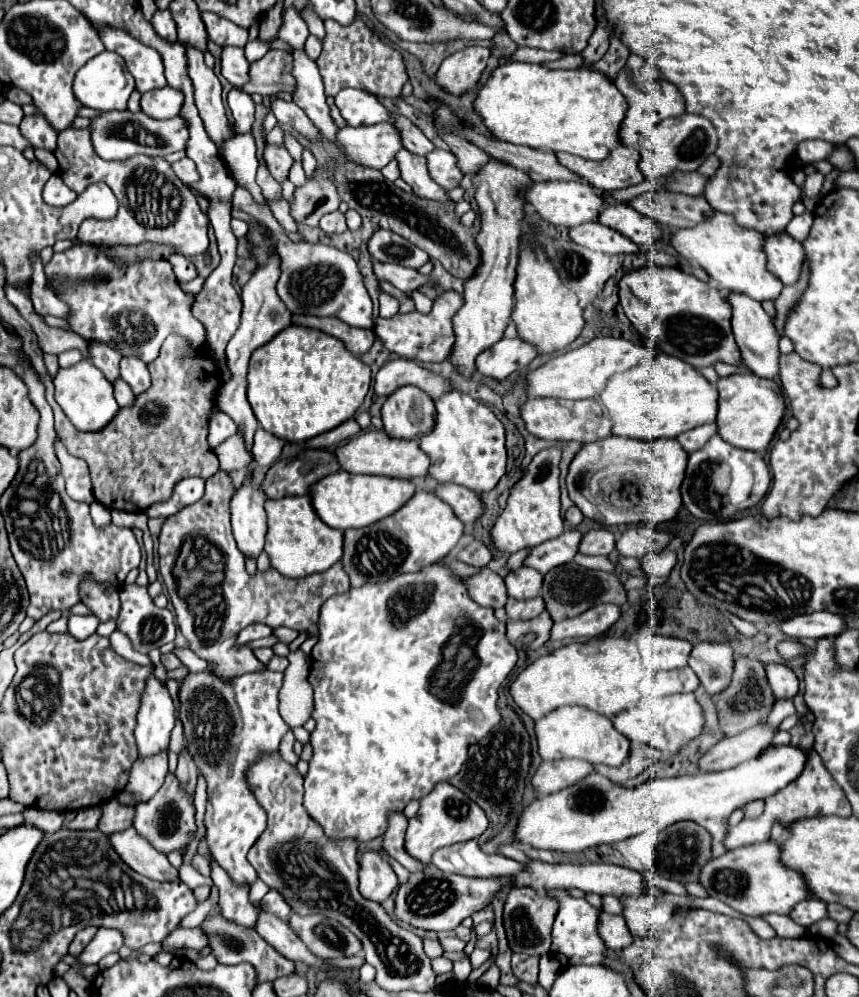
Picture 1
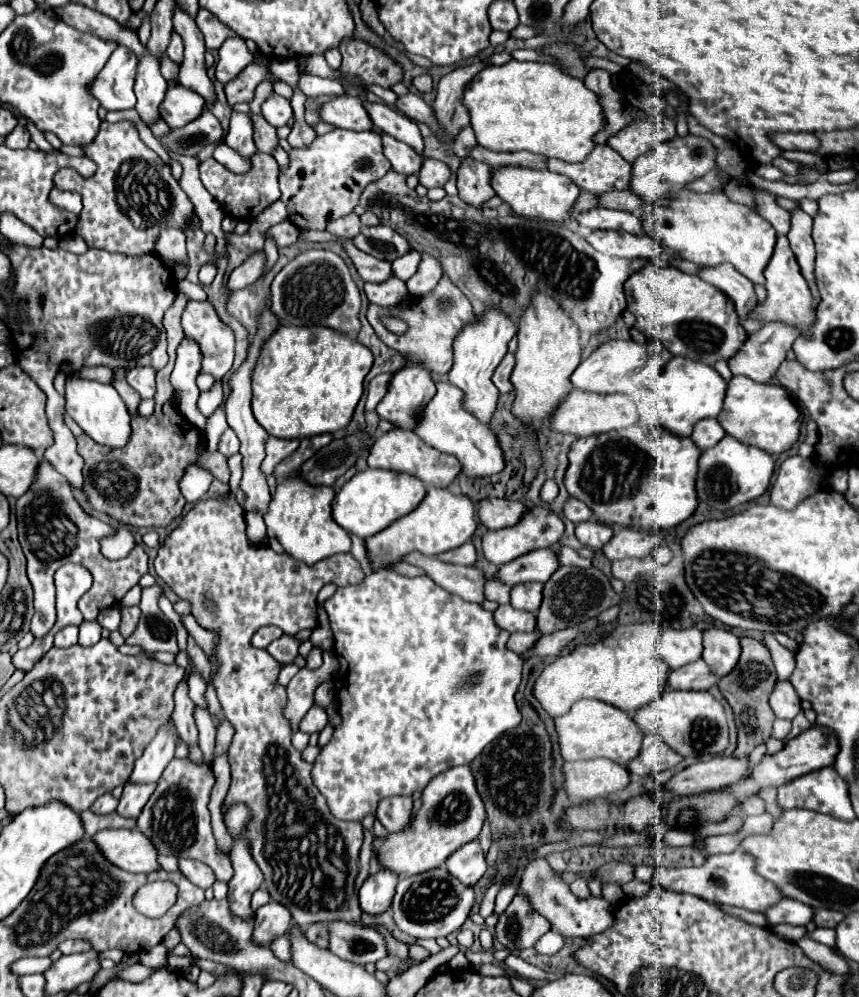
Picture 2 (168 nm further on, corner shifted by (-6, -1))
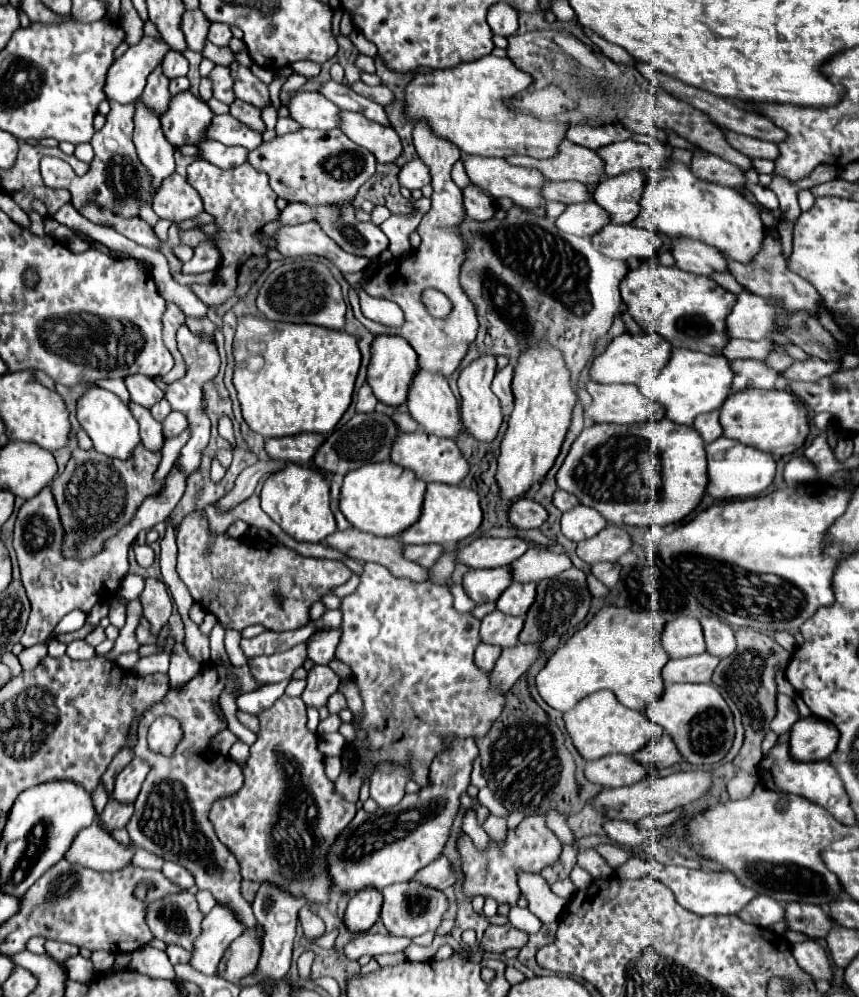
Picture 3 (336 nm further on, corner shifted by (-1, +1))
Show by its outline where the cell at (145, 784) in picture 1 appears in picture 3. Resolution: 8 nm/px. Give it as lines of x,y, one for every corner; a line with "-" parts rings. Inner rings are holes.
109,799
109,803
101,813
101,819
107,829
125,827
127,821
131,819
131,811
133,811
133,803
115,803
113,799

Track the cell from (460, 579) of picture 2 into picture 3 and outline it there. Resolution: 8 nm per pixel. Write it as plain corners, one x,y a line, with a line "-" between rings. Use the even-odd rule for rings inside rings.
351,527
343,533
335,531
335,535
327,537
327,543
351,559
385,565
395,577
407,577
413,581
431,579
429,569
415,561
403,559
403,543
397,537
375,537

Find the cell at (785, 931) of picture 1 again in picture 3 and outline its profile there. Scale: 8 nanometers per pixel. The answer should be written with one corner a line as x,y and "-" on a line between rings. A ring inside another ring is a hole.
805,941
799,945
793,945
793,957
799,963
803,971
807,971
815,981
833,981
833,969
831,961
827,957
827,951
817,941

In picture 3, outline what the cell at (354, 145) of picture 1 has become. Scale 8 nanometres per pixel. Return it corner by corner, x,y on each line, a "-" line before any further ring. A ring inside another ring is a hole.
301,129
283,137
275,137
269,143
261,143
255,151
249,151
247,161
255,169
269,175
269,185
281,199
289,203
307,203
311,207
351,205
359,187
375,173
377,167
375,155
353,143
339,129

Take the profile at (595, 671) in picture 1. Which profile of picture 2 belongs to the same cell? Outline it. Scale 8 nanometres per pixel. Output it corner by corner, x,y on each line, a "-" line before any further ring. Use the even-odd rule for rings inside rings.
652,621
618,625
610,635
590,645
578,645
568,655
558,657
550,663
534,685
534,695
542,707
552,715
560,717
580,699
600,699
616,705
626,713
634,713
640,707
656,699
666,683
670,667
656,653
656,641
660,627

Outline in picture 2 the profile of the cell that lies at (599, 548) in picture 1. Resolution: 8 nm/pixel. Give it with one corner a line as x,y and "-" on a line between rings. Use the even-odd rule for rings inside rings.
590,519
590,521
576,523
574,535
576,535
576,539
578,539
582,545
594,547
594,549
602,549
602,545
608,543
610,537
612,537
612,527
600,523
600,521
596,521
596,519

